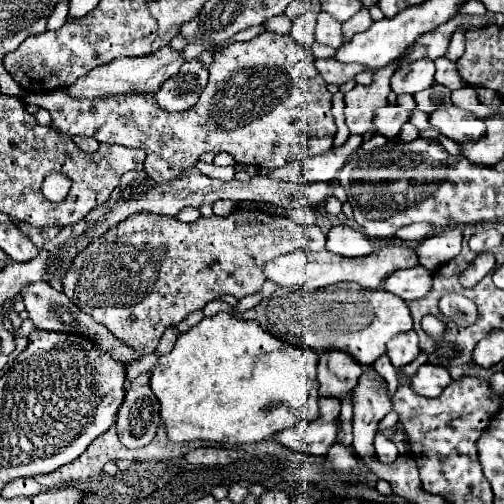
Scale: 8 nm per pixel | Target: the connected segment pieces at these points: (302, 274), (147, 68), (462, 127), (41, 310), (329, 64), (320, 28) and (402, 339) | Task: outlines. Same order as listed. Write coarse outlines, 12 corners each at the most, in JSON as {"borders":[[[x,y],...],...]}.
{"borders":[[[386,244],[360,258],[296,250],[266,264],[278,286],[338,282],[382,288],[390,272],[420,266],[414,248]],[[170,46],[102,64],[68,96],[154,94],[184,64]],[[448,108],[430,124],[456,142],[472,142],[486,126],[472,112]],[[48,282],[20,292],[40,330],[92,338],[122,364],[138,354]],[[334,58],[320,60],[320,74],[328,84],[346,84],[362,68],[340,64]],[[328,12],[318,14],[316,42],[342,44],[342,24]],[[404,332],[388,344],[390,362],[402,370],[418,354],[418,334]]]}

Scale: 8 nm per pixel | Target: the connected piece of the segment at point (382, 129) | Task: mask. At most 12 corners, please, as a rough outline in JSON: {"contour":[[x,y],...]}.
{"contour":[[387,104],[376,111],[374,126],[387,139],[398,135],[411,110]]}

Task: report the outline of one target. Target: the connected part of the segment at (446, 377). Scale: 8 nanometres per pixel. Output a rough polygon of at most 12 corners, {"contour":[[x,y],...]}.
{"contour":[[426,362],[412,376],[416,394],[436,398],[452,382],[446,366]]}

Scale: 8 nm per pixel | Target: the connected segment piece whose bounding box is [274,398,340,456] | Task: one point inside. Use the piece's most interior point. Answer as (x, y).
(315, 437)

